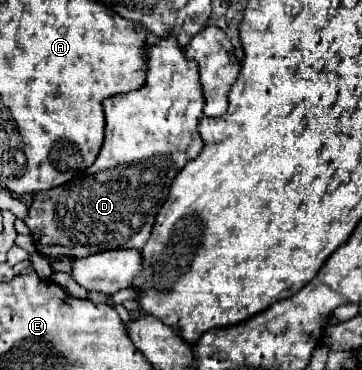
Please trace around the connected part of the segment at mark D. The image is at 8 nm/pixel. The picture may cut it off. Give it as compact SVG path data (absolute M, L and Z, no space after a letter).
M174 37L160 39L156 45L146 47L146 53L146 85L138 91L114 95L104 101L104 143L96 161L82 173L82 177L92 177L92 183L72 183L68 187L64 183L56 189L40 191L34 195L34 201L28 207L28 217L24 219L24 223L32 233L36 251L46 259L62 259L68 251L70 257L88 257L108 249L142 249L142 245L150 237L154 217L162 207L162 201L166 201L168 197L174 175L178 175L178 171L202 151L202 139L198 137L198 119L202 117L204 95L196 61L186 61Z

